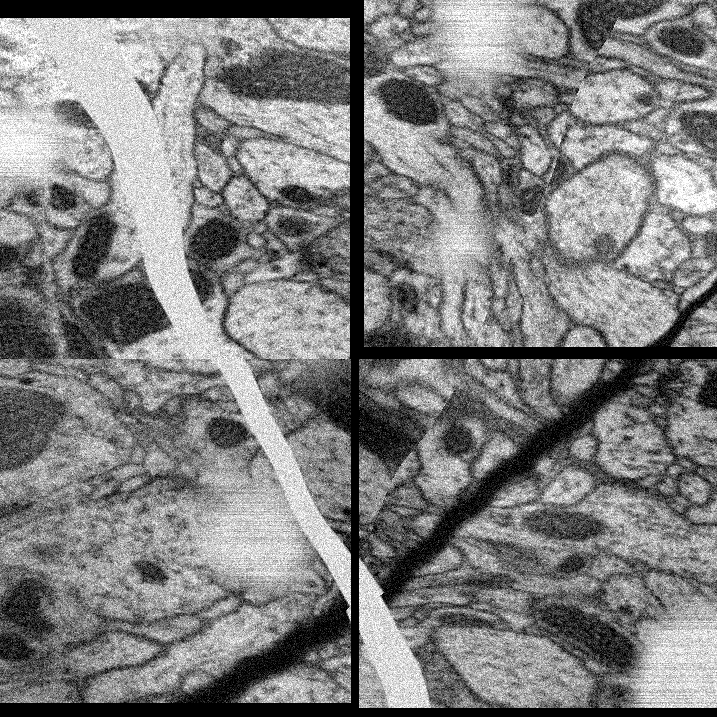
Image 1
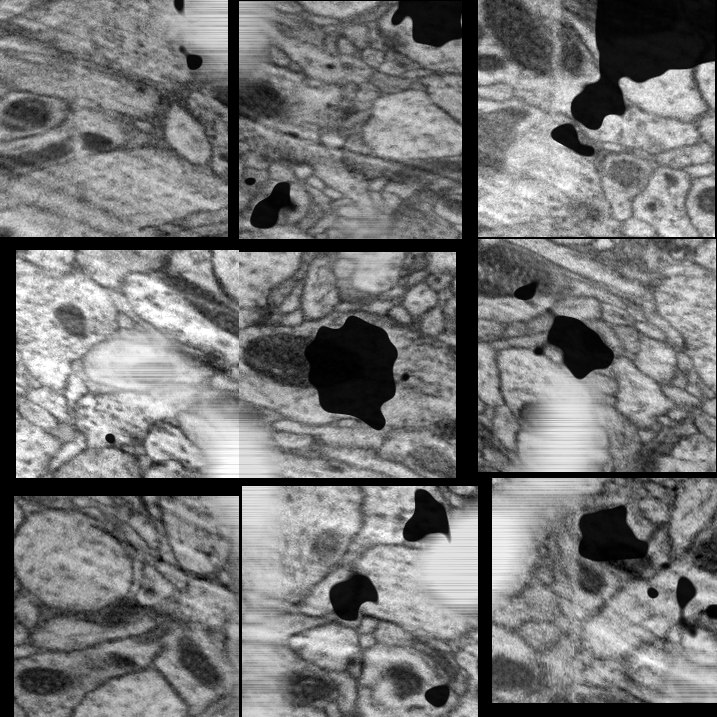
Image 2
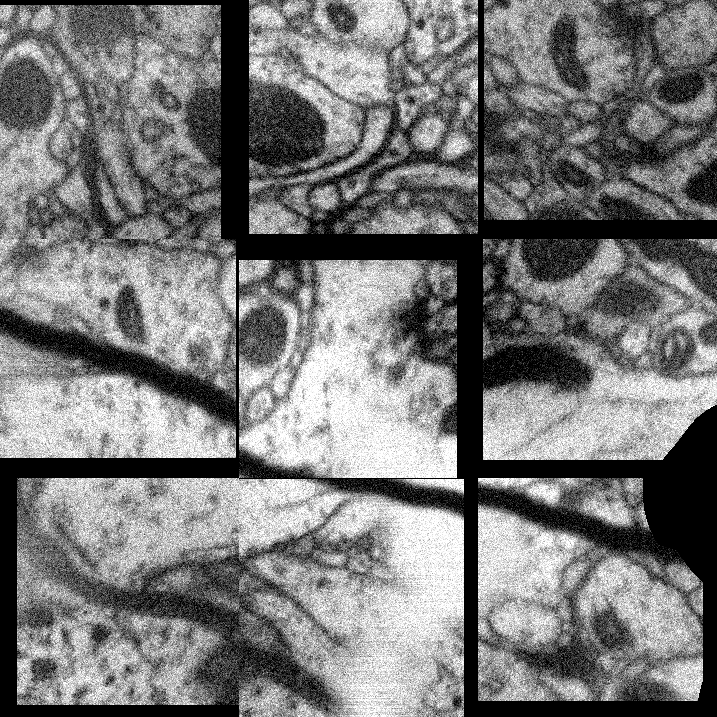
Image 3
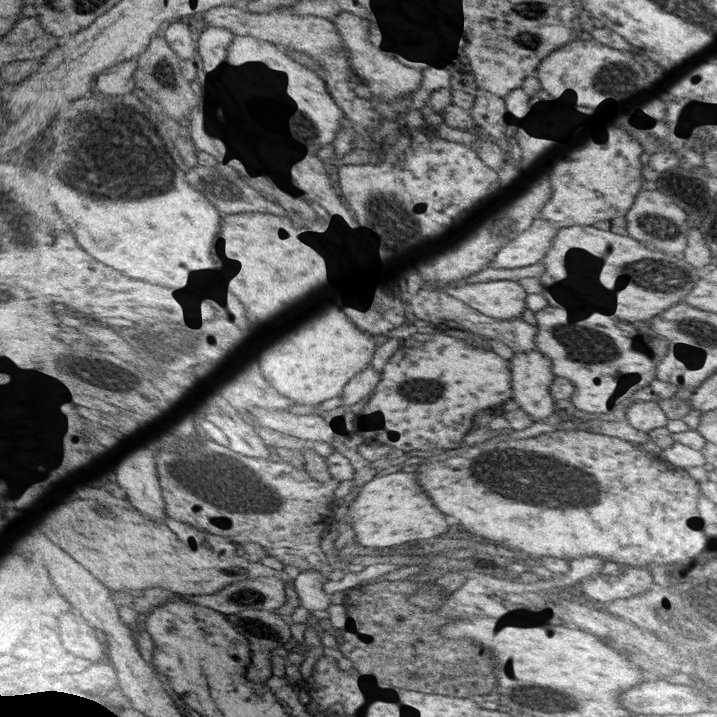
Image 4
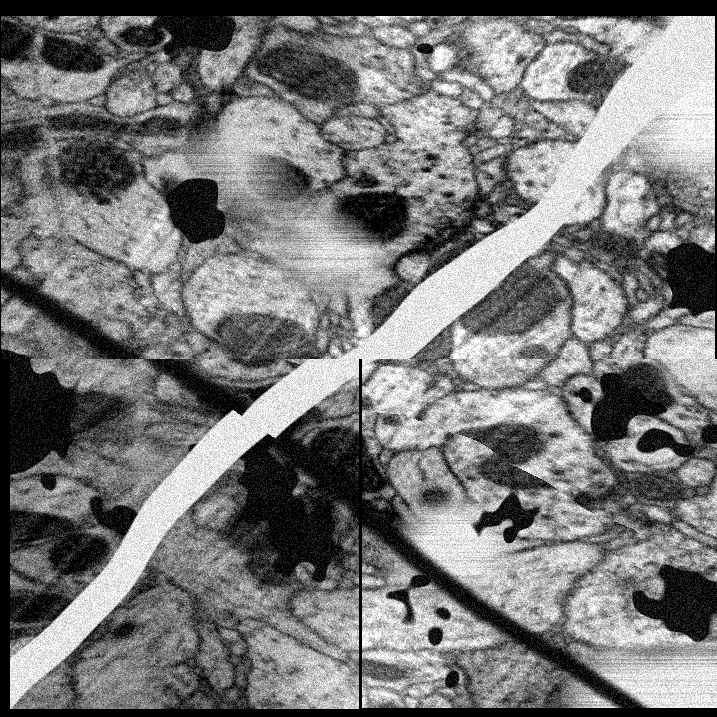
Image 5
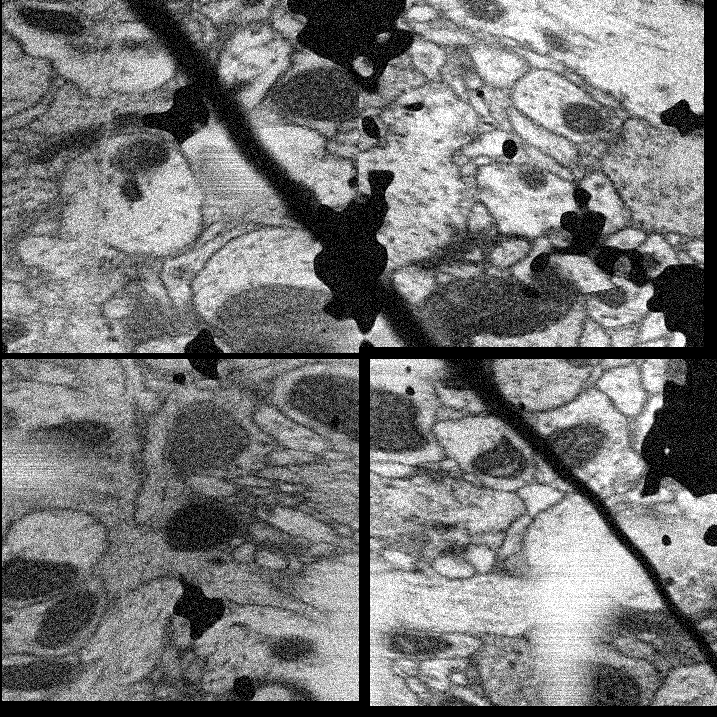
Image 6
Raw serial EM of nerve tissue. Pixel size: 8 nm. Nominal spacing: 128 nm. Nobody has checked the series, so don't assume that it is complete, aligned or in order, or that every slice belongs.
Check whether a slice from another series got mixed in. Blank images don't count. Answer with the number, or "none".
3

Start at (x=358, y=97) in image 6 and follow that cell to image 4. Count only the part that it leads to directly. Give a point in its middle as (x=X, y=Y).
(x=316, y=37)

